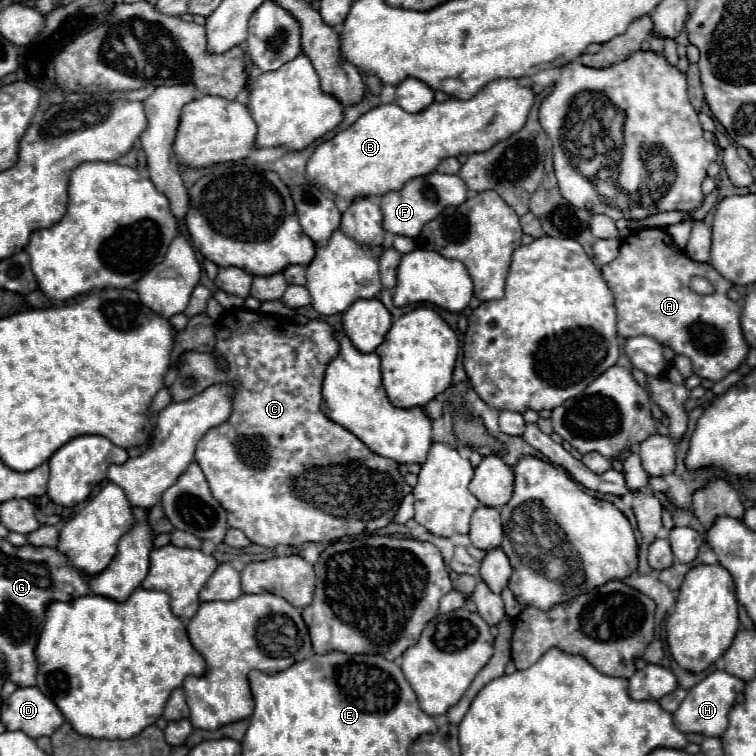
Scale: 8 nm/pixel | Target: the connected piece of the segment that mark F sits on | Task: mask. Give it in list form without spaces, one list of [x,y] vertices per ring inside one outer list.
[[[430,173],[424,177],[414,177],[410,179],[400,191],[390,191],[382,195],[380,207],[384,215],[384,229],[394,233],[394,235],[404,235],[404,237],[418,237],[422,227],[438,217],[446,207],[450,205],[462,205],[468,197],[466,183],[458,175],[446,175],[446,173]]]

